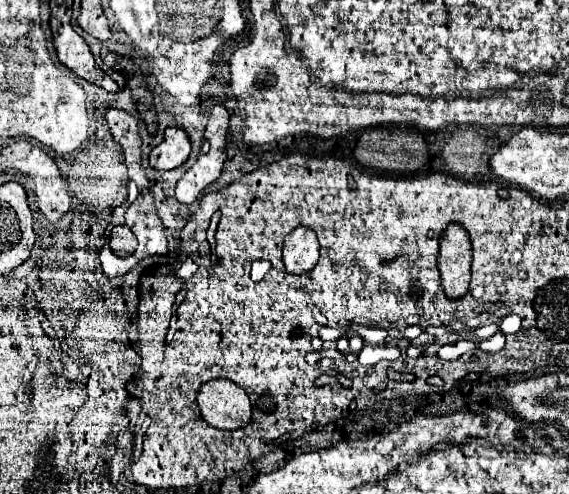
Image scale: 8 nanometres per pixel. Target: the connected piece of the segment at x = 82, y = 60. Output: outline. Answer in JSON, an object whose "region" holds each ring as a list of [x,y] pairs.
{"region":[[[61,24],[53,28],[53,40],[57,48],[57,58],[69,70],[73,70],[79,78],[101,86],[107,92],[119,92],[119,86],[113,78],[109,78],[97,64],[85,40],[71,28],[71,24]]]}

